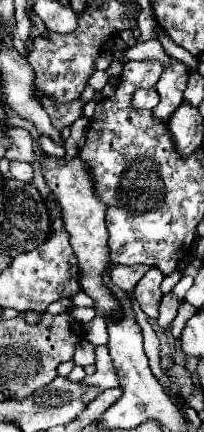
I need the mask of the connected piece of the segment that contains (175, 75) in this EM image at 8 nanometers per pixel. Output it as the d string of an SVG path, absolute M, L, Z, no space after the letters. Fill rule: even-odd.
M172 62L168 68L164 68L162 78L156 84L156 90L160 94L160 104L152 110L154 118L168 122L176 108L182 104L182 96L188 82L188 70L182 62Z

